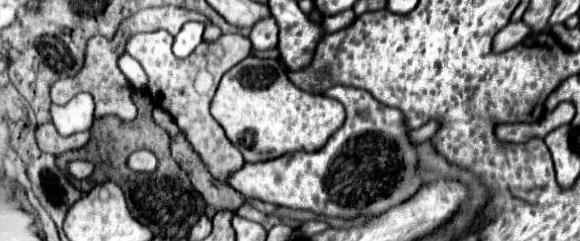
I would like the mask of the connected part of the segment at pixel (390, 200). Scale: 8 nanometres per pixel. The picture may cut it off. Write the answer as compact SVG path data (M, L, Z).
M332 86L324 92L326 96L336 98L346 108L344 124L330 136L330 140L316 152L296 152L286 154L276 160L244 164L240 170L228 174L228 184L244 194L246 200L262 200L276 206L312 210L322 216L340 216L356 218L366 214L384 214L388 208L394 208L408 200L418 188L420 178L416 174L416 148L408 140L408 128L402 122L402 116L396 108L380 104L372 94L352 86Z

